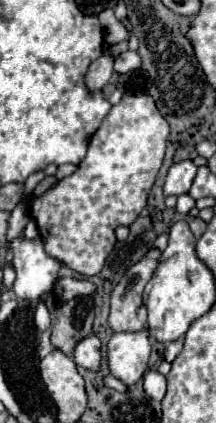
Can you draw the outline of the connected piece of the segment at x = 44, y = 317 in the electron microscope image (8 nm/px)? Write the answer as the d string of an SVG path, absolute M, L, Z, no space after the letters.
M38 301L38 307L36 307L36 313L34 313L34 323L40 331L48 329L50 327L50 311L46 307L44 301Z

